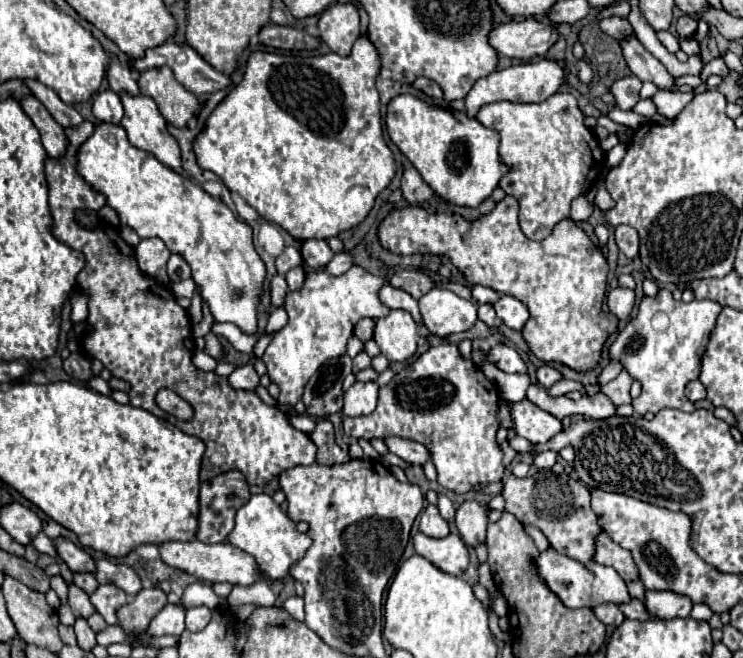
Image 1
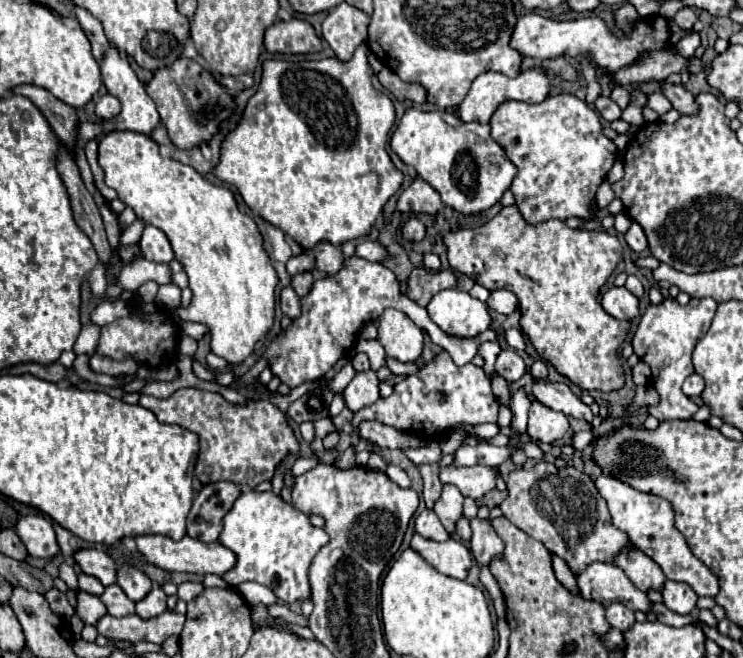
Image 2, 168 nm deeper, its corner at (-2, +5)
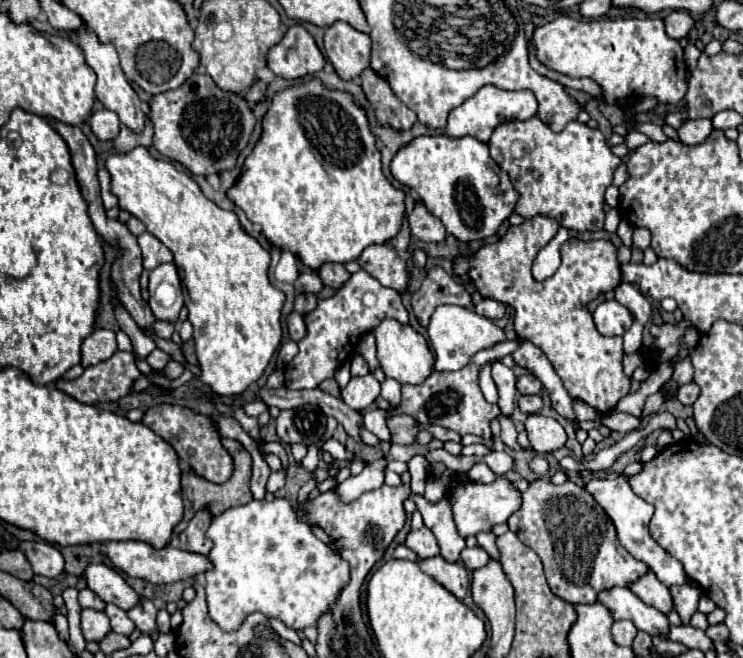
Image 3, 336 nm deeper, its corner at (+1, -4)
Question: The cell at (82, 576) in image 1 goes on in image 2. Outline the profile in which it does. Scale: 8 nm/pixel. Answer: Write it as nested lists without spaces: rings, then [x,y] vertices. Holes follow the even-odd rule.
[[[85,573],[79,575],[79,589],[85,591],[85,593],[91,593],[91,595],[97,595],[97,597],[103,595],[103,591],[105,591],[105,587],[101,585],[101,581],[97,581],[95,577],[85,575]]]

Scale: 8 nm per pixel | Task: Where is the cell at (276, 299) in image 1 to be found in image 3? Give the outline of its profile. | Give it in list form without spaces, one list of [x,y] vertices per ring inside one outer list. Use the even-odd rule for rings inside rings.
[[[290,312],[288,318],[286,318],[286,324],[288,324],[288,334],[294,342],[298,342],[304,334],[306,334],[306,326],[304,326],[304,320],[298,312]]]

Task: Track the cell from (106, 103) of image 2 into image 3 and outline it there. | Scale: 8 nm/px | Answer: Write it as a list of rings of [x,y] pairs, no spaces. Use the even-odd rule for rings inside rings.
[[[98,110],[98,112],[92,112],[90,116],[90,126],[92,126],[92,132],[100,138],[100,140],[114,140],[120,132],[120,120],[118,120],[118,114],[114,114],[112,110]]]

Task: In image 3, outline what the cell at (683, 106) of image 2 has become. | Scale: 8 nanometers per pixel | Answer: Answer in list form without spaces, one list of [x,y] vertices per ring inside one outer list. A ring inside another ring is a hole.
[[[696,118],[696,120],[686,120],[678,128],[678,136],[684,144],[700,144],[708,138],[712,132],[712,120],[710,118]]]

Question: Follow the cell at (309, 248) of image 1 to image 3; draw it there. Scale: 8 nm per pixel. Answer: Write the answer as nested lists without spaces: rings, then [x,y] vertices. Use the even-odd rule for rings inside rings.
[[[326,262],[320,266],[318,270],[318,276],[322,278],[322,282],[334,290],[338,290],[348,278],[350,274],[346,272],[346,268],[342,264],[332,264],[332,262]]]

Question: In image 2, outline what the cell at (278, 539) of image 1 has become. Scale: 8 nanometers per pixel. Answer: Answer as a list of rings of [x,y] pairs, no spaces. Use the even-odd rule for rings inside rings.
[[[243,491],[223,517],[219,543],[231,549],[237,557],[233,569],[221,575],[229,587],[237,587],[245,581],[257,581],[269,587],[277,599],[291,605],[311,597],[309,567],[319,549],[329,543],[329,535],[325,529],[313,527],[305,513],[297,511],[273,491]]]

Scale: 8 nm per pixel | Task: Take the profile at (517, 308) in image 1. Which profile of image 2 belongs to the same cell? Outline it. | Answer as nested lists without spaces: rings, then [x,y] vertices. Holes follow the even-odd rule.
[[[499,289],[499,291],[491,291],[489,299],[487,299],[487,307],[497,311],[497,313],[503,313],[503,315],[511,315],[517,307],[517,297],[507,291],[507,289]]]

